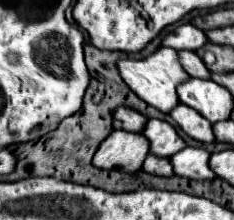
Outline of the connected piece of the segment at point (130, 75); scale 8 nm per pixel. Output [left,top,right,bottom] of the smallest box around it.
[117,48,191,114]

